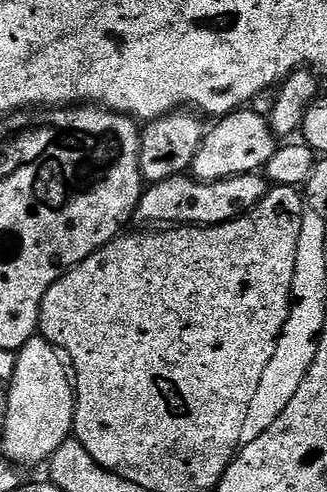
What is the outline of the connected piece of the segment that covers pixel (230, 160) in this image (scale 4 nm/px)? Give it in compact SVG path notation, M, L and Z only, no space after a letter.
M242 107L235 113L228 113L226 117L220 118L216 122L214 129L210 128L206 132L205 137L201 140L199 151L193 160L192 176L198 181L222 181L228 177L235 175L243 175L244 173L256 173L264 170L265 165L275 155L279 148L278 138L273 136L273 129L269 125L268 120L264 116L261 117L257 113L252 113L252 108Z

